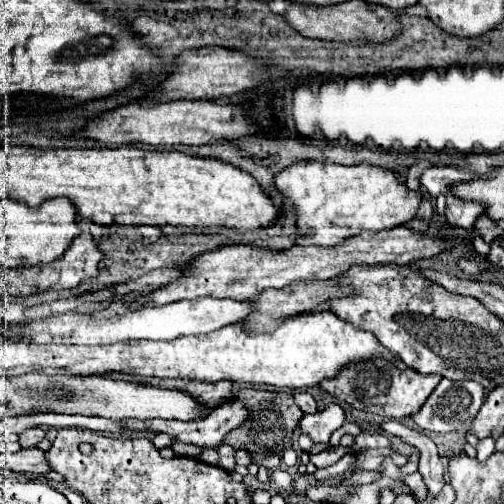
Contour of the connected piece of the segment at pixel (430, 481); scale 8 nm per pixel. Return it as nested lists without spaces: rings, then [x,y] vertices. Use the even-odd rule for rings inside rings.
[[[396,420],[380,422],[380,424],[372,426],[372,428],[378,430],[378,432],[384,432],[388,436],[394,436],[400,442],[410,444],[410,446],[414,446],[414,448],[420,450],[420,468],[418,470],[424,476],[424,482],[428,486],[430,496],[438,496],[438,492],[444,486],[444,466],[440,462],[436,444],[424,432],[408,428],[402,422],[396,422]]]

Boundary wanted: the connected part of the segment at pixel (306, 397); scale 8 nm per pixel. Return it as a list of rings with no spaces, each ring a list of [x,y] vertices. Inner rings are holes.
[[[306,392],[294,394],[294,400],[296,400],[296,404],[302,408],[302,412],[306,412],[306,414],[316,414],[316,412],[318,412],[316,400],[314,400],[310,394],[306,394]]]

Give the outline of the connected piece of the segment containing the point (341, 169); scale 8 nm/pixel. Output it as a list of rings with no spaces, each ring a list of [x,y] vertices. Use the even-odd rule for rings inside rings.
[[[300,162],[276,174],[276,188],[288,196],[298,210],[298,230],[304,234],[304,244],[326,244],[336,246],[346,238],[358,236],[360,232],[380,232],[410,222],[422,202],[422,192],[410,190],[398,180],[398,174],[372,164],[326,164],[326,162]]]

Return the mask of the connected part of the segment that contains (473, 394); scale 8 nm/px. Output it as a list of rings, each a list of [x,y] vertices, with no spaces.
[[[442,378],[440,384],[434,388],[434,392],[428,396],[428,400],[420,406],[420,410],[416,414],[412,414],[412,420],[416,422],[416,426],[424,432],[440,432],[440,434],[446,434],[446,432],[452,432],[456,430],[460,424],[464,422],[470,422],[482,402],[484,402],[484,388],[472,380],[464,380],[464,382],[456,382],[456,380],[448,380],[448,378]]]

